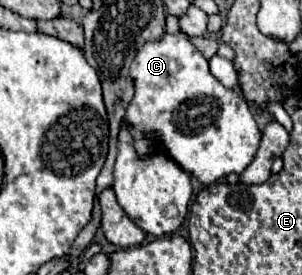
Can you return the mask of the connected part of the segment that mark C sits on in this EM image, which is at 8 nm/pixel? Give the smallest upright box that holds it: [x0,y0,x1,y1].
[126,32,260,186]

